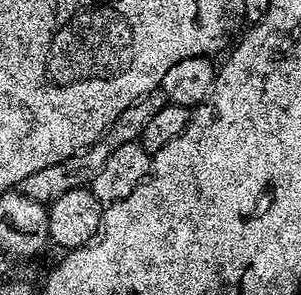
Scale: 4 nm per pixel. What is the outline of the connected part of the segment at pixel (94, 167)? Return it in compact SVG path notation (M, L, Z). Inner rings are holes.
M161 90L144 94L132 106L128 106L128 110L124 110L124 114L120 114L120 118L116 118L116 122L112 122L110 129L97 142L89 144L82 152L72 154L52 166L44 166L44 170L36 170L36 174L24 178L24 182L20 185L21 192L28 198L49 206L56 198L61 198L63 194L68 194L68 190L89 186L92 178L96 178L96 174L100 174L100 166L104 166L104 162L108 162L108 157L111 156L112 150L116 150L116 146L135 143L141 137L144 126L148 126L148 121L167 102L167 98Z

